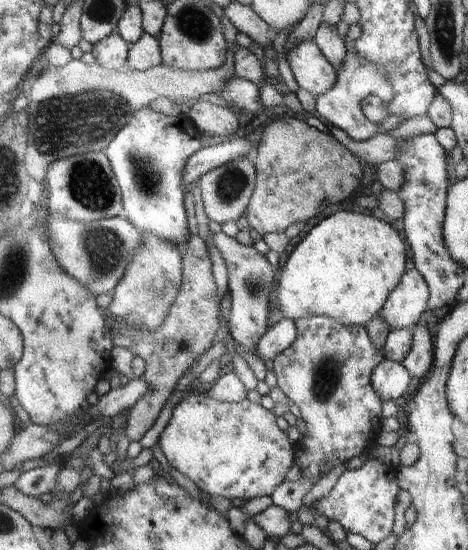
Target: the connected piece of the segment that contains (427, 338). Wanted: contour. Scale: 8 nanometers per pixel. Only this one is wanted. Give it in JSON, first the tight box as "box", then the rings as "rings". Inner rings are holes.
{"box":[401,325,433,380],"rings":[[[416,325],[410,330],[413,333],[413,346],[410,355],[401,364],[411,377],[423,380],[433,362],[432,338],[424,327]]]}

